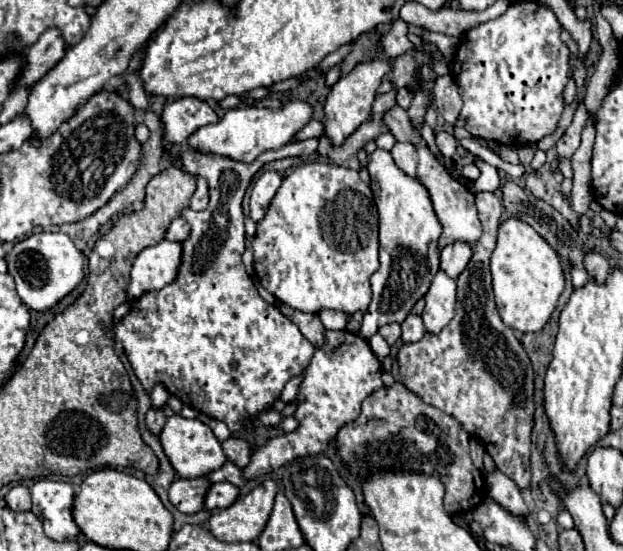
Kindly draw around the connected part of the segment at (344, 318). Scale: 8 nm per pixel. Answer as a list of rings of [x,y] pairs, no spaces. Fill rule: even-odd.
[[[320,311],[320,319],[324,323],[326,329],[332,329],[332,331],[344,331],[346,325],[348,325],[348,313],[342,313],[342,311]]]

